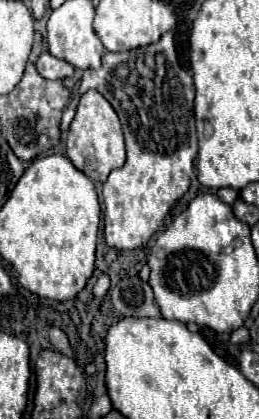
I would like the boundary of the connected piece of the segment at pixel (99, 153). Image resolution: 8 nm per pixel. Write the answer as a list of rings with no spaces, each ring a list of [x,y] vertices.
[[[87,90],[79,98],[75,118],[67,132],[67,156],[75,164],[75,168],[85,172],[93,182],[105,182],[111,170],[121,168],[125,164],[125,142],[121,122],[113,106],[97,90]]]

